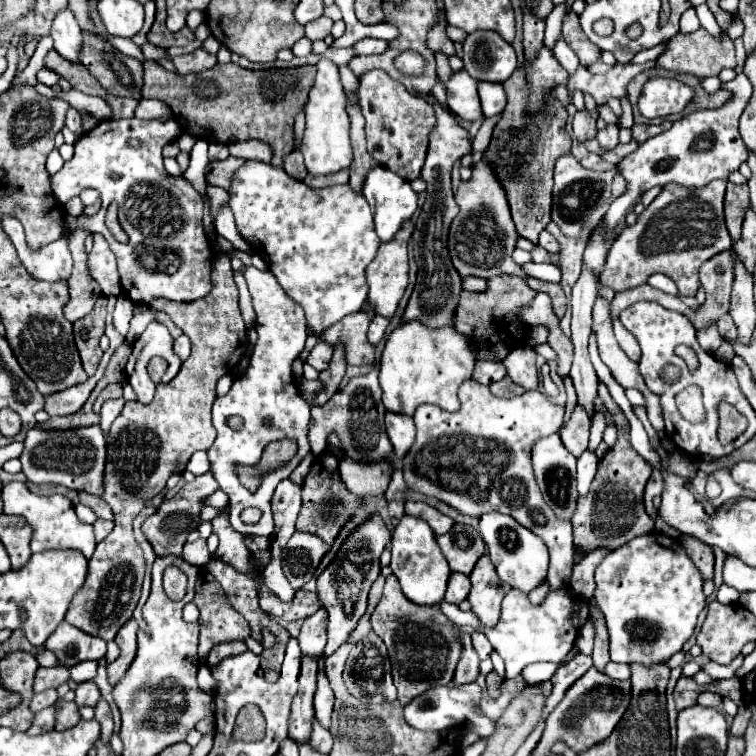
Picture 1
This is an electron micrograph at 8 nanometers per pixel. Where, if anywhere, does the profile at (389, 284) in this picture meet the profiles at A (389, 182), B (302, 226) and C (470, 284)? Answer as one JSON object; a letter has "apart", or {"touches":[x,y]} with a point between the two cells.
{"A":{"touches":[397,233]},"B":{"touches":[365,274]},"C":"apart"}

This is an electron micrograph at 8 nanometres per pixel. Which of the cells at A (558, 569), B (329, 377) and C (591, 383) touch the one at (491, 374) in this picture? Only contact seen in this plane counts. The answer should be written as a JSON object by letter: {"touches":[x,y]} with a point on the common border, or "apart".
{"A":{"touches":[479,382]},"B":"apart","C":"apart"}

